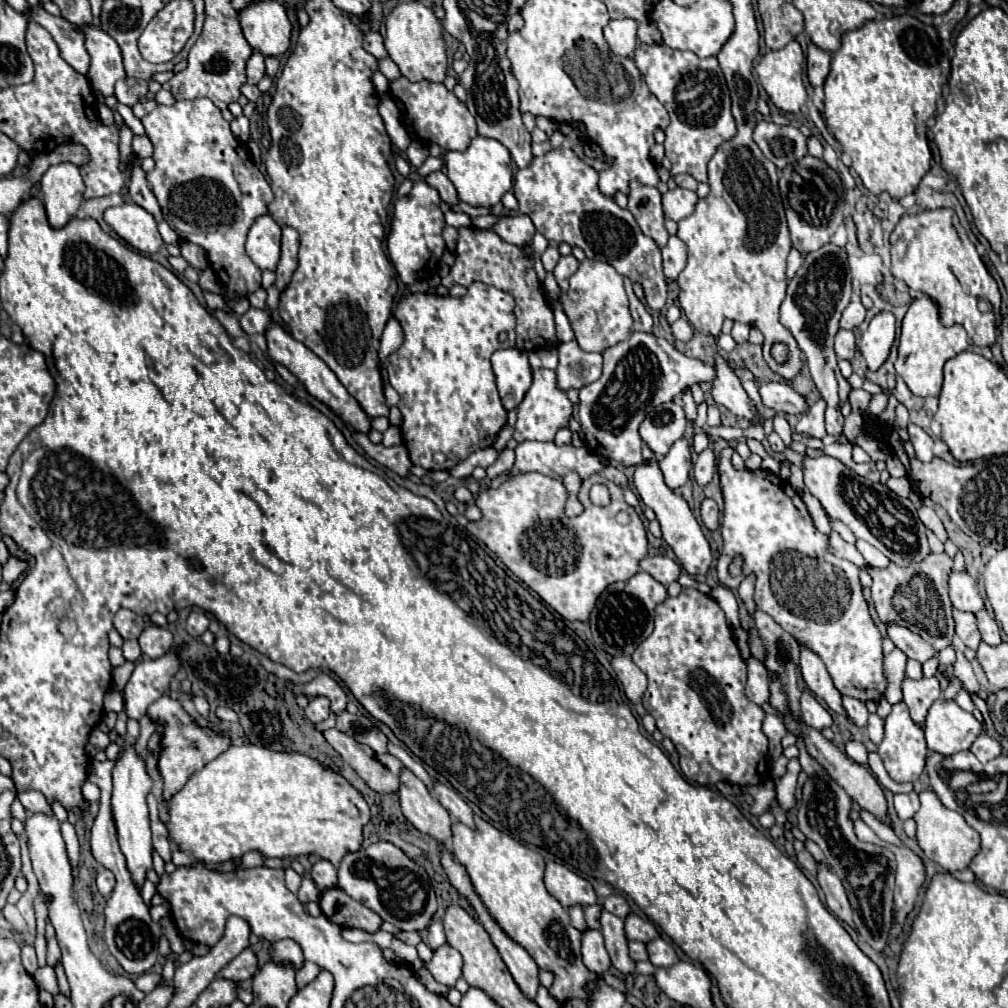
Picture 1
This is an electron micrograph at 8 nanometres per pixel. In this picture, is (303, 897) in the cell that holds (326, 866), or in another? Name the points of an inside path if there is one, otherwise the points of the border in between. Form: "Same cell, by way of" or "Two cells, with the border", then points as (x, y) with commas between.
Two cells, with the border (308, 871), (310, 877), (312, 877), (312, 881), (316, 883), (318, 891), (321, 892)

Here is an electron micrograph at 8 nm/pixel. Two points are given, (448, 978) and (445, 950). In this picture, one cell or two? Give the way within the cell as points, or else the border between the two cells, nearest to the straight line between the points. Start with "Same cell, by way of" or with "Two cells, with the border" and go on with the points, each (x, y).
Same cell, by way of (451, 970), (445, 962)

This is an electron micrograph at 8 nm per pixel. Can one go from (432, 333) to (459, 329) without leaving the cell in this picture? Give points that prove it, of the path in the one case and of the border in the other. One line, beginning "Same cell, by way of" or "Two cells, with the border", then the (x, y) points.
Same cell, by way of (447, 331)

